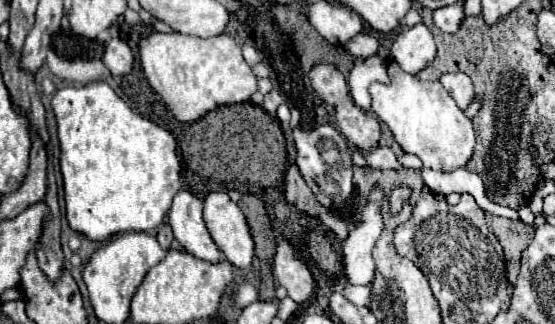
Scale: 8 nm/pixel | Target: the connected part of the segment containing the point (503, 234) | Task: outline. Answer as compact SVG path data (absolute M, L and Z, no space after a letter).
M486 214L486 222L488 222L490 230L500 238L500 244L502 244L504 256L506 256L508 282L514 286L514 282L518 278L522 250L526 250L526 246L534 240L534 226L524 224L522 220L500 218L494 214Z

